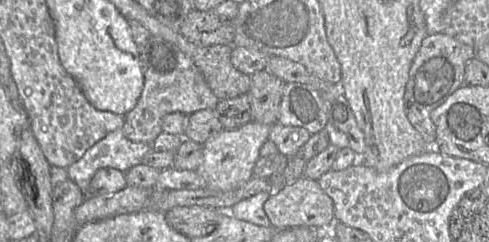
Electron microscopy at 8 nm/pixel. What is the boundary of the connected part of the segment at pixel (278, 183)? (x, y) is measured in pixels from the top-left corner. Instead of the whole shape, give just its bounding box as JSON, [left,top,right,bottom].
[253,139,288,189]

